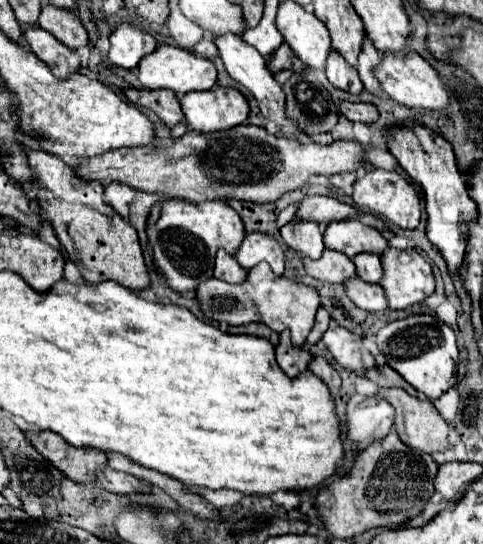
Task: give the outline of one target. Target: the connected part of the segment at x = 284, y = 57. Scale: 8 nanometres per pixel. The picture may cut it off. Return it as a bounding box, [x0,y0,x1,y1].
[268,42,306,72]

